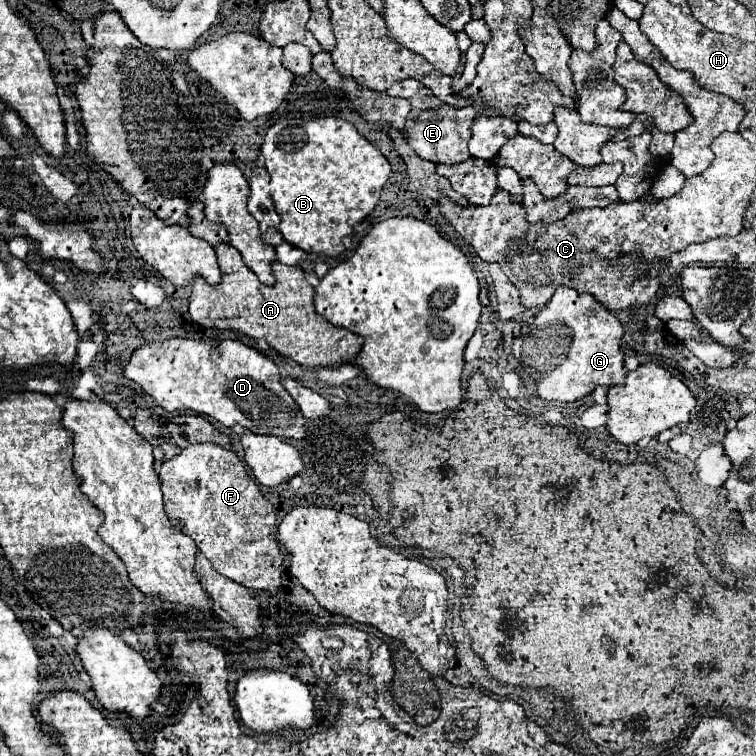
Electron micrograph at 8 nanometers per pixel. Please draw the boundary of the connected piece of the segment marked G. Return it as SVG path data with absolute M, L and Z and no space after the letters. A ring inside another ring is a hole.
M560 285L550 303L536 315L534 327L528 333L532 337L522 341L518 337L516 345L522 349L522 367L534 375L536 393L544 401L576 401L592 393L598 385L622 385L626 379L624 355L620 351L624 329L620 321L588 293Z

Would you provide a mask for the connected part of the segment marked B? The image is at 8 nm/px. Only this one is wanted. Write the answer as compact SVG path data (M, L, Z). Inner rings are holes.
M322 117L314 121L282 119L268 129L262 143L262 155L266 171L270 175L270 193L274 207L282 219L280 231L284 235L284 241L302 251L328 257L336 257L344 251L342 237L350 235L352 227L378 205L382 187L390 175L388 159L368 139L364 139L352 123L340 117Z

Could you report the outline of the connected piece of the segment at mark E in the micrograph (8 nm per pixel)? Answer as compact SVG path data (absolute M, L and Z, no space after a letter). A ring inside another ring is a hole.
M404 79L396 85L392 85L388 91L388 95L396 95L396 97L404 97L410 101L412 109L408 113L406 119L406 127L404 127L404 135L410 143L410 147L422 157L428 159L432 163L462 163L470 157L468 153L468 139L470 139L470 125L476 119L480 107L478 105L470 105L470 107L448 107L444 101L436 99L420 81L416 79Z

